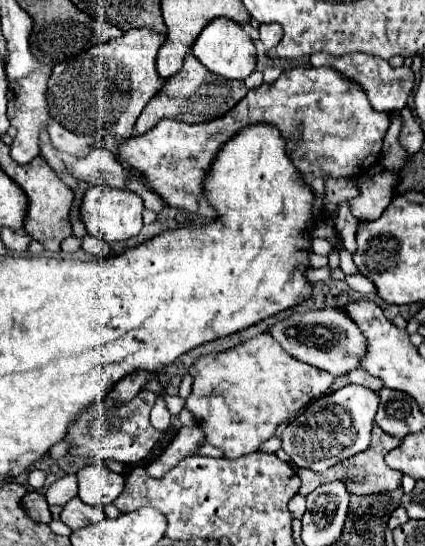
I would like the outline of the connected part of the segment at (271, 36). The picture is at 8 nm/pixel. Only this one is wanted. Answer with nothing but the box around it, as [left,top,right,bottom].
[259,23,283,49]

